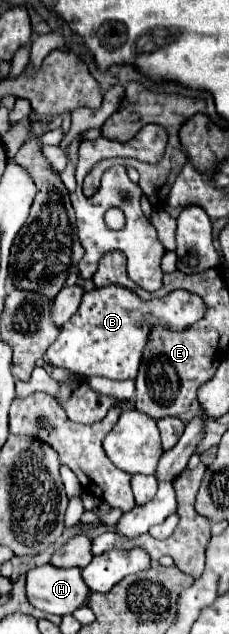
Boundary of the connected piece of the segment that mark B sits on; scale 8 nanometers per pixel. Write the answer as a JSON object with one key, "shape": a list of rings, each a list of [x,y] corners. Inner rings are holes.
{"shape":[[[102,287],[82,297],[76,315],[60,327],[58,339],[48,347],[48,361],[54,367],[70,369],[84,377],[108,377],[108,379],[136,379],[142,349],[146,345],[150,327],[164,323],[176,331],[186,329],[204,317],[204,303],[198,295],[188,291],[174,291],[162,299],[142,301],[138,295],[124,287]]]}

